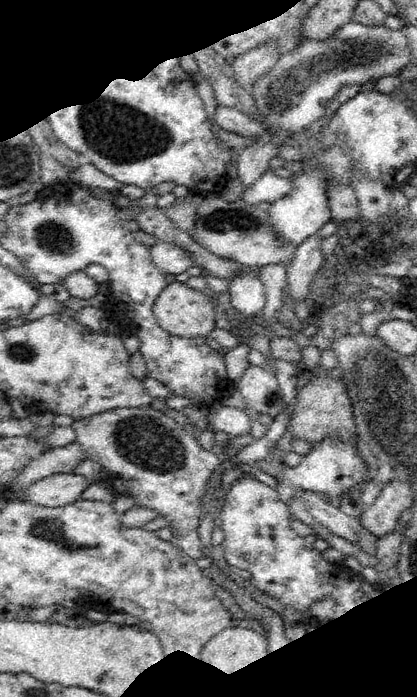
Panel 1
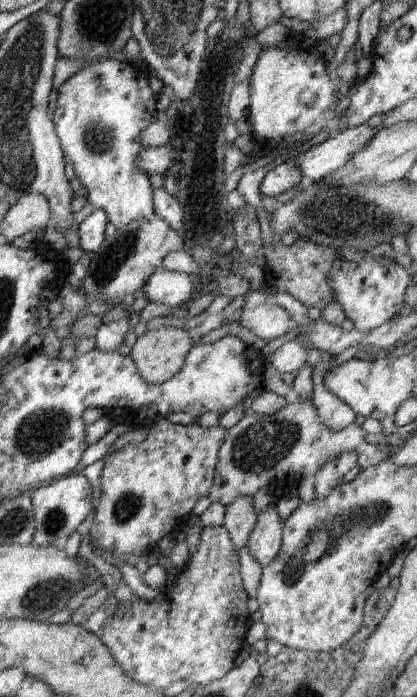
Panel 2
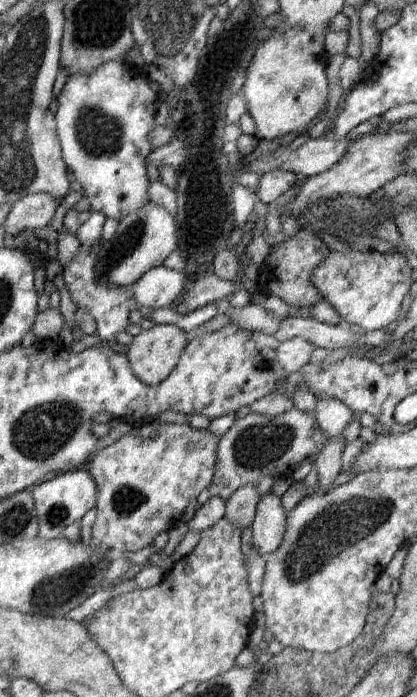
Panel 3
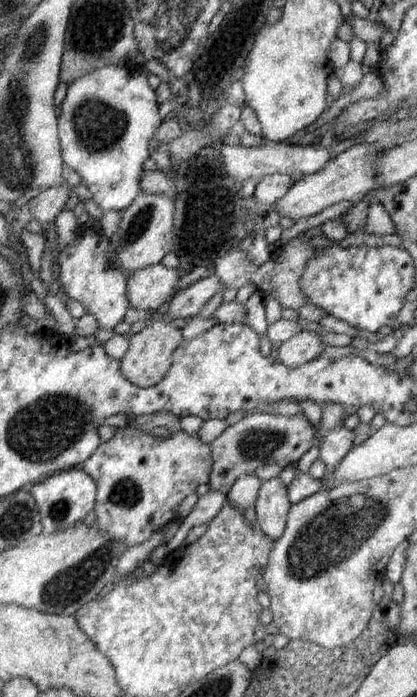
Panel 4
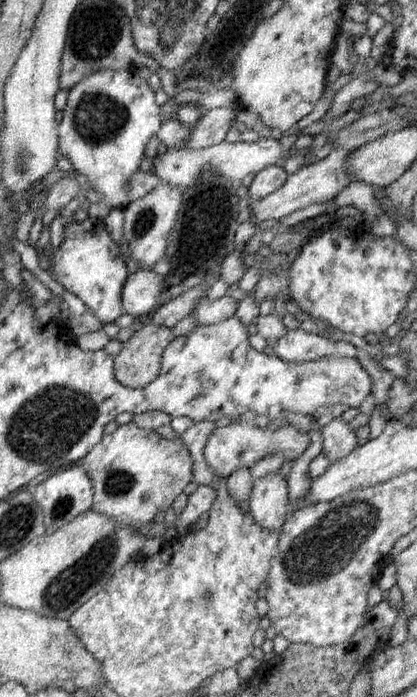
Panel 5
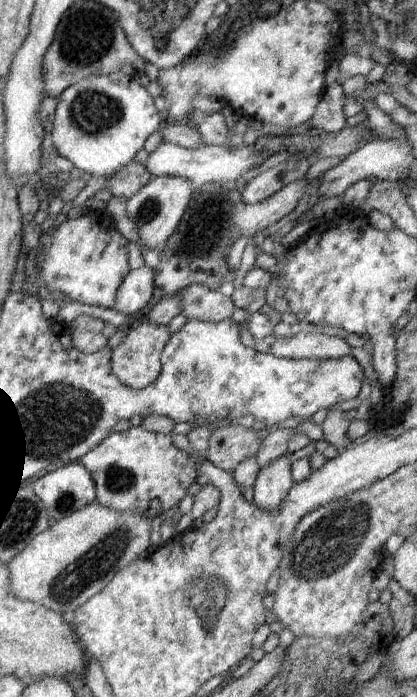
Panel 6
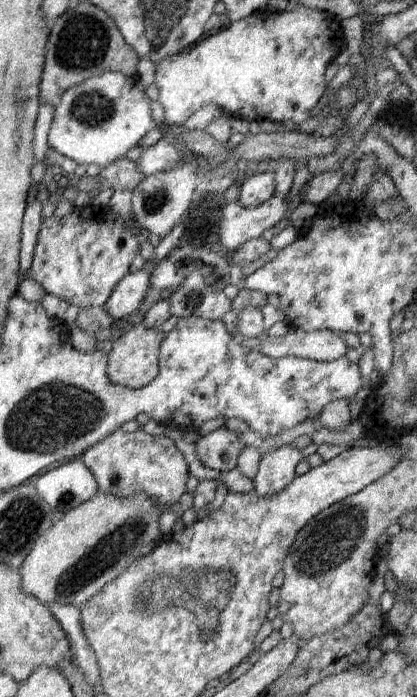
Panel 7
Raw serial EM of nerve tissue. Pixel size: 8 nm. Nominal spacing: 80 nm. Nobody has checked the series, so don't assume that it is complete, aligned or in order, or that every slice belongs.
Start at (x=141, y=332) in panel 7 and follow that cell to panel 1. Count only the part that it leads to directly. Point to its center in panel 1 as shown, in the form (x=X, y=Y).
(x=182, y=312)

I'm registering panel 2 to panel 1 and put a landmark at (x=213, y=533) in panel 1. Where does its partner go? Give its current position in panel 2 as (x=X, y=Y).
(x=374, y=431)

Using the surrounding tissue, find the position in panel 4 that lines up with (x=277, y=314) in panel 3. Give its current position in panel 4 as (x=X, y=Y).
(x=278, y=316)

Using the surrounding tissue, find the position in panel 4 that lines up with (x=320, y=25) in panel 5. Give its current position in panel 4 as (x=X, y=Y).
(x=321, y=34)

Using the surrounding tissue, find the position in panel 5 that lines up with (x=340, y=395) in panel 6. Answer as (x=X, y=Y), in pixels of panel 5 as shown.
(x=342, y=397)

